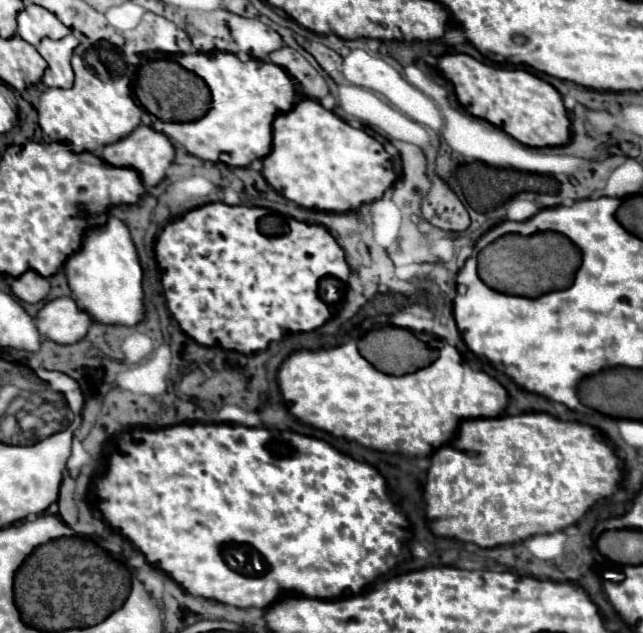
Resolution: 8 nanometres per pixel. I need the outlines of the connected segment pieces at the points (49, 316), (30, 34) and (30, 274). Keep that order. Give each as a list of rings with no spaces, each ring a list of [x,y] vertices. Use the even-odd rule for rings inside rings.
[[[59,297],[43,305],[35,323],[39,333],[47,339],[59,345],[69,345],[81,341],[87,335],[91,317],[79,309],[71,297]]]
[[[27,5],[17,15],[17,23],[19,23],[17,35],[31,45],[39,45],[43,37],[61,39],[71,33],[71,29],[67,29],[51,11],[39,5]]]
[[[27,271],[21,277],[15,277],[11,281],[13,295],[17,295],[21,301],[27,301],[27,303],[37,303],[37,301],[45,299],[49,289],[51,289],[49,279],[41,277],[35,271]]]

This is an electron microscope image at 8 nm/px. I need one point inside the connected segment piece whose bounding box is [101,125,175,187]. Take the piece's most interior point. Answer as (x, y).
(148, 151)

